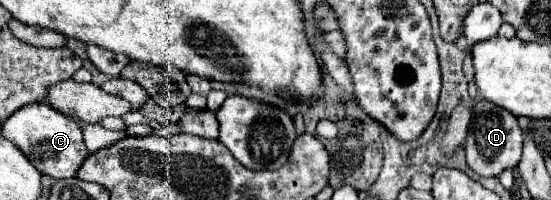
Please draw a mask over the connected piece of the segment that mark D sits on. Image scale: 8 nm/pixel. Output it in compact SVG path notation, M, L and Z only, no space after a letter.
M479 100L473 108L473 118L465 140L469 168L483 178L489 178L489 176L499 178L503 170L513 170L519 164L521 148L523 148L523 132L517 124L517 118L505 108L499 108L487 100Z

